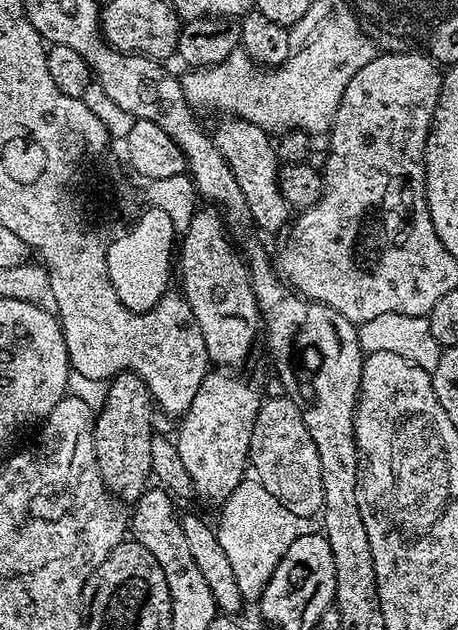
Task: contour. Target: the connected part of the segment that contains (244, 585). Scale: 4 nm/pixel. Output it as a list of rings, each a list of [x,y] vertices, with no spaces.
[[[245,479],[241,485],[234,487],[234,491],[224,500],[219,513],[220,526],[216,525],[214,530],[231,566],[234,567],[234,576],[242,590],[242,599],[245,603],[259,602],[266,583],[270,583],[270,575],[274,575],[274,567],[278,567],[279,560],[290,545],[302,535],[314,532],[313,518],[299,517],[294,515],[294,511],[286,511],[286,507],[282,507],[282,503],[278,503],[278,499],[274,499],[274,495],[270,495],[270,491],[266,491],[266,487],[262,487],[255,479]]]

